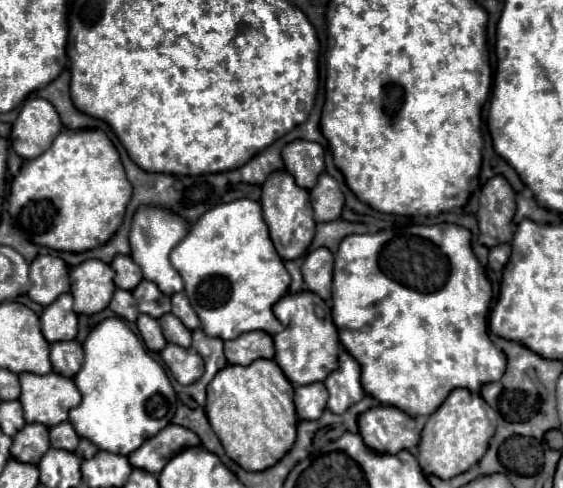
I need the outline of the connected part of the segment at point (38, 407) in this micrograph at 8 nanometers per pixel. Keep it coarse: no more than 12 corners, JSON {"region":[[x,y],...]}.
{"region":[[25,372],[25,422],[65,422],[81,402],[73,380]]}

